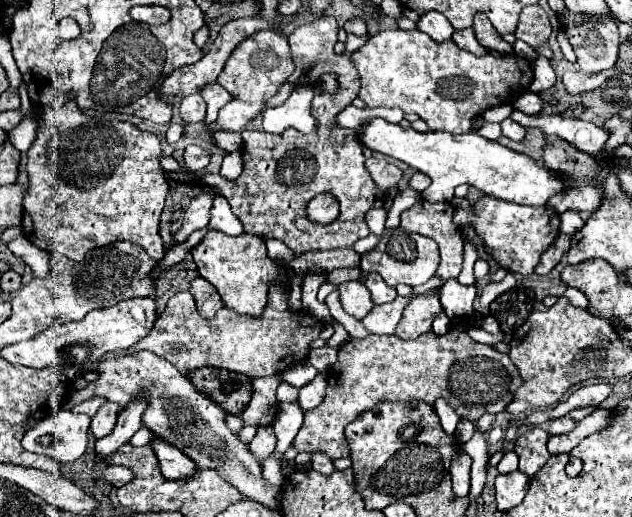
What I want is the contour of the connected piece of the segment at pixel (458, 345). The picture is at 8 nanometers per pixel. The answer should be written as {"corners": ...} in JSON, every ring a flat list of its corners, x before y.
{"corners":[[454,321,448,333,436,335,428,331,414,341,404,341,394,335,348,339,338,349,336,367,332,365,328,373,324,401,316,409,304,413,304,423,292,447,296,447,298,453,318,451,330,459,348,457,350,449,344,437,344,427,360,413,384,401,400,401,408,405,424,401,434,405,438,399,446,399,460,419,472,423,484,413,502,413,514,399,516,391,524,385,524,379,506,353,500,353,492,345,476,343,468,335,468,327,470,325,462,321]]}

